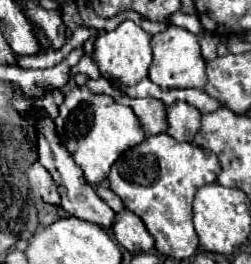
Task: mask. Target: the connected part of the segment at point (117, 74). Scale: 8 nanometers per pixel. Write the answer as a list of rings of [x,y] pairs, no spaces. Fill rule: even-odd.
[[[123,21],[117,29],[101,33],[95,41],[93,59],[97,59],[97,67],[109,75],[109,79],[117,79],[117,83],[129,83],[129,87],[137,85],[147,77],[151,65],[151,35],[145,33],[137,23]]]

